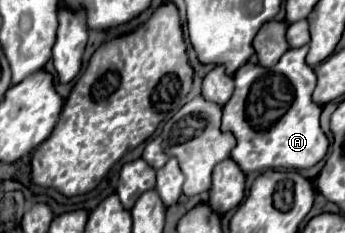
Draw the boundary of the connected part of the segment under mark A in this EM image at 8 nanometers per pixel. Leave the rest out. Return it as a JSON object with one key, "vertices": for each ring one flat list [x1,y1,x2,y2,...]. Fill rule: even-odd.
{"vertices":[[307,47,301,49,289,49,281,61,269,69,253,63,245,63,237,73,235,73,235,93,231,101,223,107,223,127,221,131,229,131,235,135,237,145,231,151,231,159,241,167,243,173,265,173,271,169,291,169,291,171,301,171,301,169,311,169,317,165,327,149,329,141,325,133,321,131,319,125,319,115,321,107,311,101,311,93,317,83,315,71,307,65]]}

